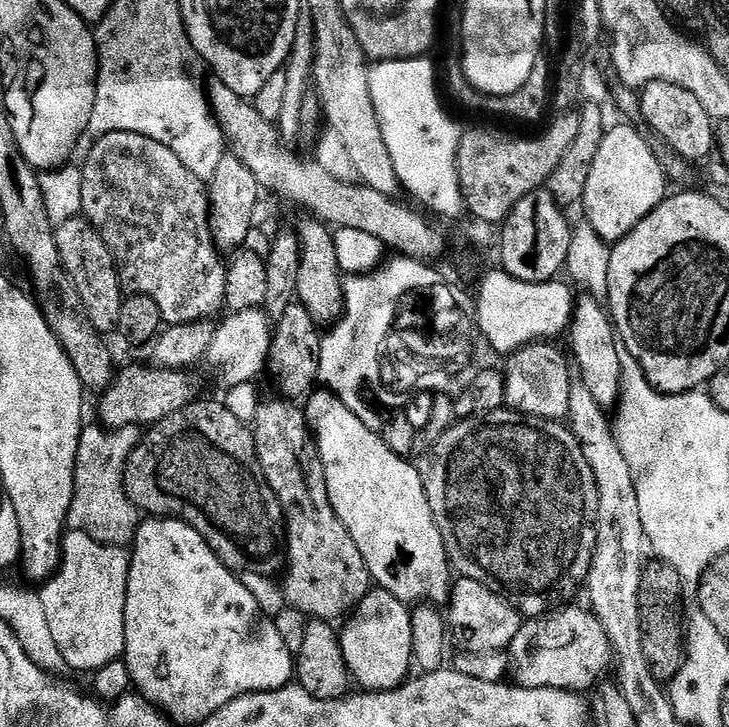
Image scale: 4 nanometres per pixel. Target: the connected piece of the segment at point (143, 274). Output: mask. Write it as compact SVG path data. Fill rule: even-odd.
M115 132L99 137L93 144L96 145L89 150L88 157L84 160L84 166L82 165L79 169L82 178L82 215L85 220L92 223L94 230L98 230L102 242L106 242L110 254L116 260L116 269L120 275L120 287L128 296L152 298L157 303L161 321L168 326L211 321L213 318L219 317L224 308L228 269L225 257L216 247L216 243L212 240L212 231L208 228L208 189L205 181L200 180L194 174L190 174L190 170L186 170L186 166L182 166L182 162L178 162L178 156L172 150L166 150L166 146L140 134Z

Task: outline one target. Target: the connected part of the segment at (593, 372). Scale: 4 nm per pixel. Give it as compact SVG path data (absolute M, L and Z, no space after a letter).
M596 298L583 299L577 299L574 304L570 325L573 356L571 359L574 364L574 359L576 359L576 364L580 367L579 383L584 384L586 390L590 390L590 394L594 396L594 402L608 410L617 403L620 397L622 366L619 364L619 354L621 349L618 347L618 337L614 331L614 325L609 313L602 307L601 301Z

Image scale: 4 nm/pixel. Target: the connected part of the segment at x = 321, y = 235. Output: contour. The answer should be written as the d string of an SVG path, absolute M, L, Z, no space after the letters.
M304 218L298 227L300 265L296 299L317 326L332 326L344 315L344 280L338 264L333 229L315 218Z

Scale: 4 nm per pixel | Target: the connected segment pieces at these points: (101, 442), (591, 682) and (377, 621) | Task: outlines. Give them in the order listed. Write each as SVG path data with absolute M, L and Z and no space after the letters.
M85 427L80 434L77 458L80 460L80 480L74 478L74 496L68 510L68 524L73 532L85 532L103 544L127 549L136 539L142 523L141 509L128 501L124 489L124 468L130 454L140 445L139 427L114 428Z
M572 606L521 623L510 645L510 668L514 676L516 672L515 683L519 687L553 688L584 694L595 689L605 679L604 671L613 667L612 644L598 618L591 611L568 607Z
M381 587L369 589L353 609L340 632L340 649L351 679L368 692L399 688L412 668L413 624L411 609Z

